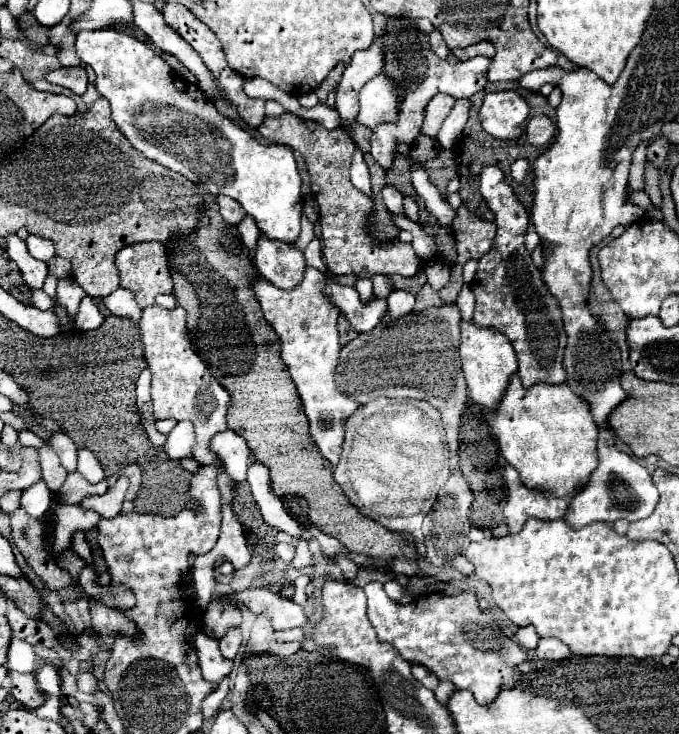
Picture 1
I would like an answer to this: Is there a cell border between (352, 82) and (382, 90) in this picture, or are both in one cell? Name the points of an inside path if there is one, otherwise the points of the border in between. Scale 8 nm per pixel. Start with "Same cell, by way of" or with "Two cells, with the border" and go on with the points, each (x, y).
Two cells, with the border (357, 122), (355, 114), (358, 112), (358, 93), (370, 79), (381, 74)

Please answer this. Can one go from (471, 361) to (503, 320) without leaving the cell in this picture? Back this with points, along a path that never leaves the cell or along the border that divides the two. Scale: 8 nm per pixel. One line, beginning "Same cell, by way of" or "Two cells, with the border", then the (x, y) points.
Two cells, with the border (473, 321), (479, 328), (498, 331), (499, 334), (505, 335), (510, 340), (511, 346), (514, 348), (518, 358), (517, 374)

